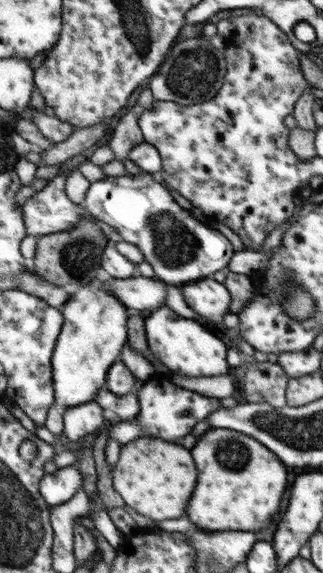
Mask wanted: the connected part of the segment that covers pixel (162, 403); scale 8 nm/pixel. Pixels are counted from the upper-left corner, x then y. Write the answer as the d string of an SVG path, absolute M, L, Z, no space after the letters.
M157 365L156 371L151 379L142 382L135 389L138 401L140 402L140 412L136 418L132 420L118 420L112 428L110 427L108 438L122 444L136 439L136 437L162 437L166 441L174 441L180 443L182 437L186 437L196 423L204 421L210 413L214 413L216 409L220 409L220 399L209 398L195 391L178 387L172 381L172 375L175 372L170 371L166 367Z

